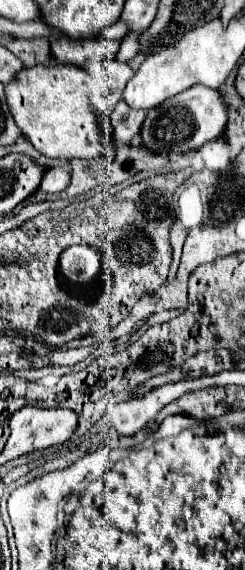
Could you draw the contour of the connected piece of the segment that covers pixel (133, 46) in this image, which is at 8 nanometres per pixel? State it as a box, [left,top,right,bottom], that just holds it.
[117,33,141,61]

